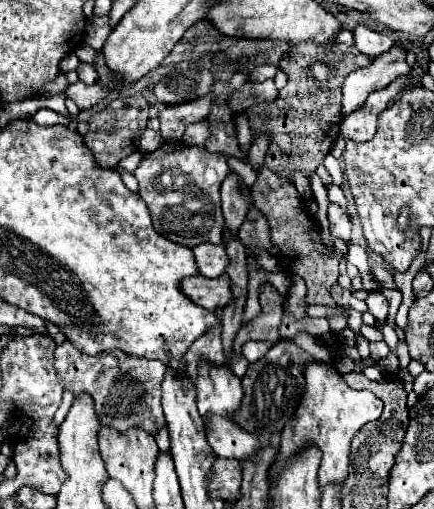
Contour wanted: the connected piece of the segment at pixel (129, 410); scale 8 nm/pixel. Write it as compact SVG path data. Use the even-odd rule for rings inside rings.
M66 341L64 345L58 345L54 351L56 357L56 373L58 373L58 381L62 383L62 387L66 391L72 391L74 397L88 393L92 395L94 403L96 403L96 415L102 427L112 427L120 433L126 433L128 429L140 427L150 435L156 435L158 429L162 429L166 425L166 419L162 415L162 405L160 405L160 385L162 379L166 375L166 365L158 363L158 361L150 361L150 359L130 359L130 355L122 355L122 351L110 351L110 355L86 355L82 351L78 351L70 341Z

